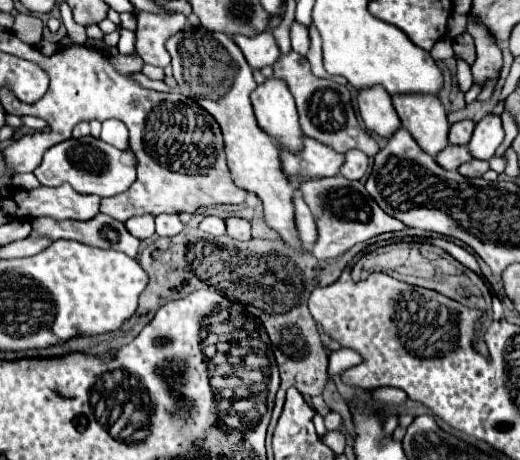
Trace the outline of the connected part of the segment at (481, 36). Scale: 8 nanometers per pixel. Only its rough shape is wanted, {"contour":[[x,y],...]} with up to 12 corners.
{"contour":[[467,24],[477,46],[473,84],[497,80],[503,60],[485,26]]}

